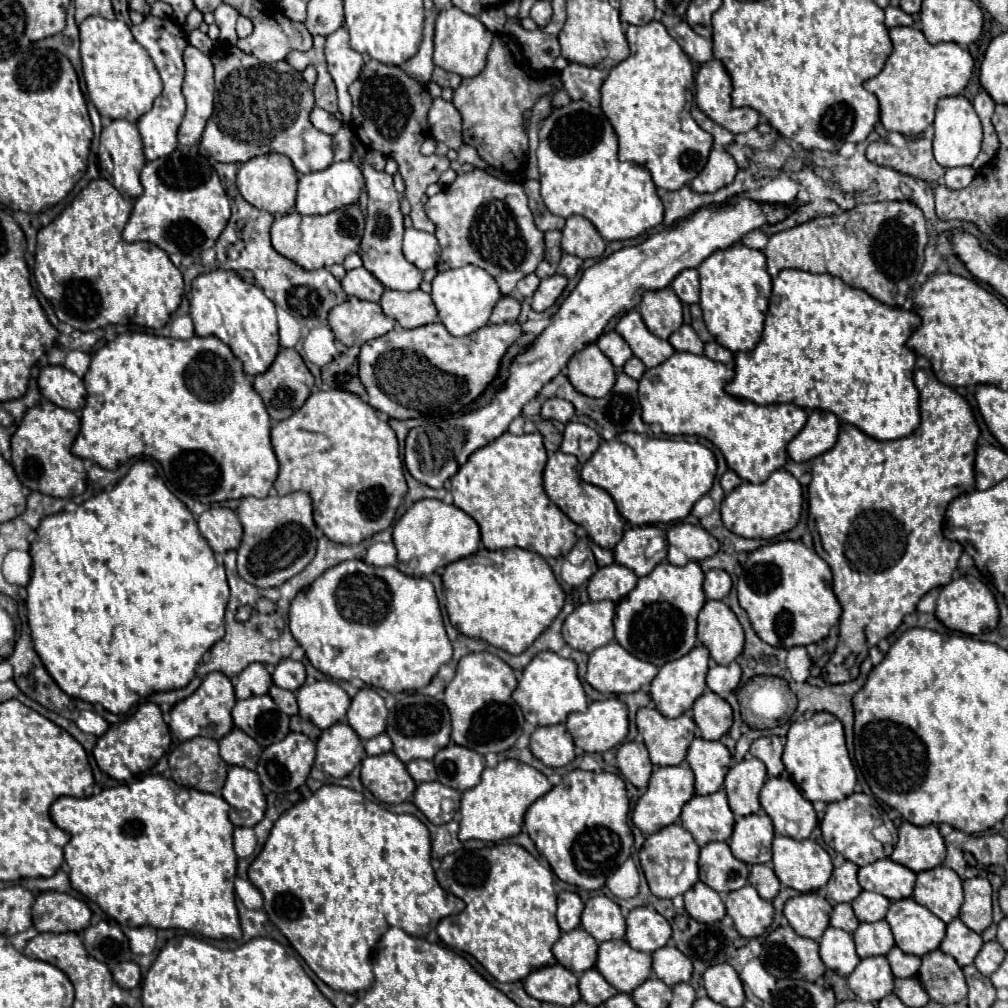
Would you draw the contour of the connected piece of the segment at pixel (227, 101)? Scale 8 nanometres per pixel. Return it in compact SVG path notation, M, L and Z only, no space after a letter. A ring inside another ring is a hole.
M216 43L210 51L212 63L214 63L214 77L216 77L216 89L218 89L218 107L214 115L208 119L206 129L202 133L198 151L200 155L222 161L222 163L246 163L252 157L264 155L264 153L282 153L290 157L294 169L298 173L312 173L328 167L332 163L332 137L324 135L322 131L314 129L310 123L310 111L314 107L314 91L312 87L302 79L302 73L296 71L290 63L278 61L274 65L264 65L256 57L240 51L234 45L228 43Z

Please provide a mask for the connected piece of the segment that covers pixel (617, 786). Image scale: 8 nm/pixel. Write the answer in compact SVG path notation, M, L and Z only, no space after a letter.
M574 769L528 807L524 827L558 879L594 891L600 889L606 877L632 853L634 837L626 823L628 811L626 787L618 775Z

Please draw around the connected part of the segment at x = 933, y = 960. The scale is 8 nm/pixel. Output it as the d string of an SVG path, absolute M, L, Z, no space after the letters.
M938 949L922 957L918 979L924 985L930 999L942 1005L958 1003L968 993L964 973L958 967L958 963Z

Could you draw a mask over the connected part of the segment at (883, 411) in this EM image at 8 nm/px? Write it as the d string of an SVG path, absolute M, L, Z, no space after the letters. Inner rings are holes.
M784 269L772 279L762 339L752 351L734 355L734 379L724 389L728 395L756 405L794 403L802 409L830 411L876 441L900 439L920 425L918 391L912 381L916 353L906 347L908 337L918 325L920 317L912 311L892 309L868 293L846 285L840 277Z

